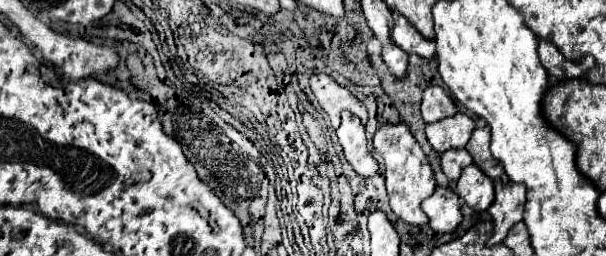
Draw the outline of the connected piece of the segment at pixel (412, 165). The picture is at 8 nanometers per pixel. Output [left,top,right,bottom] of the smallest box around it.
[373,122,435,226]

